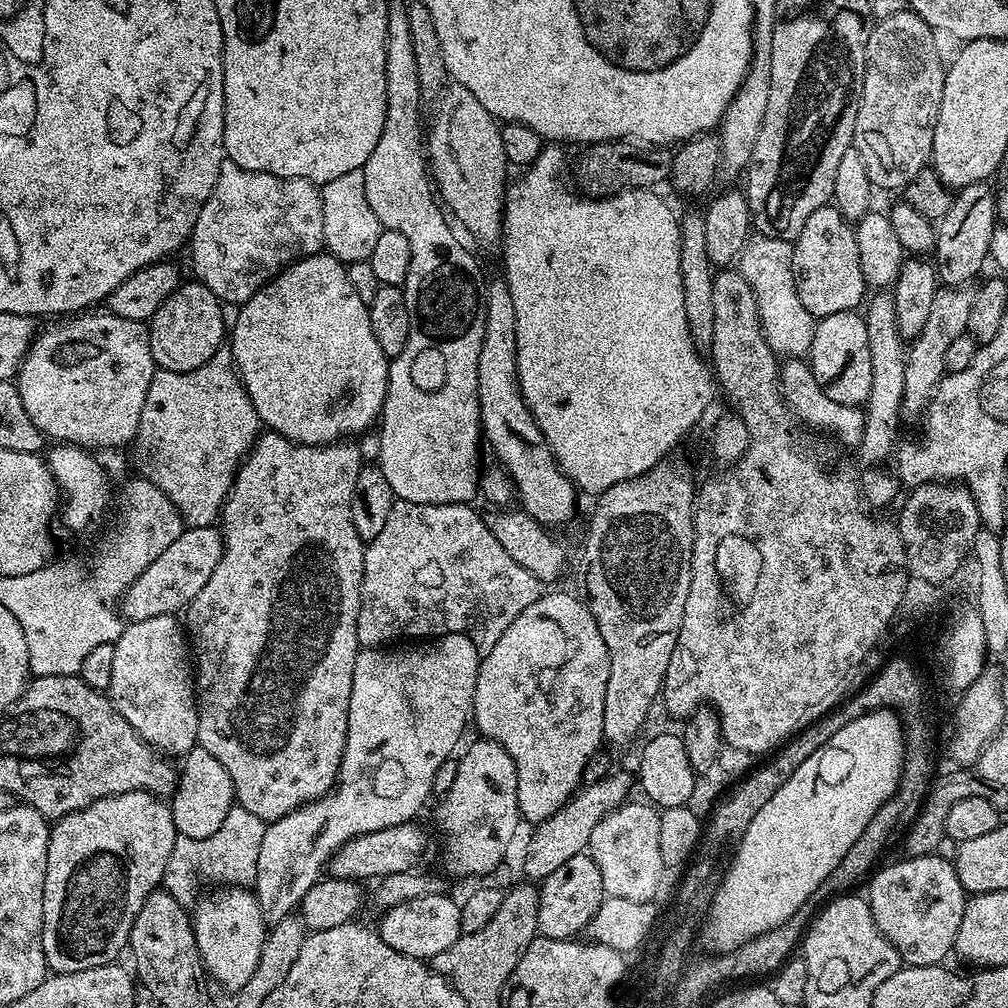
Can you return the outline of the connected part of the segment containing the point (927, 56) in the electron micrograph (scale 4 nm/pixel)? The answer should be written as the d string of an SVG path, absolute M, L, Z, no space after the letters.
M915 12L890 14L875 23L876 29L868 34L868 65L852 143L866 162L866 174L870 174L873 186L903 190L932 159L946 60L940 57L937 33Z

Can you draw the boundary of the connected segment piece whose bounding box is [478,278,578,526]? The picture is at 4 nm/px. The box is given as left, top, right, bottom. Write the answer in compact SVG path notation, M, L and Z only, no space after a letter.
M503 278L489 279L484 290L486 302L486 334L482 338L482 354L478 356L478 402L480 403L480 427L483 439L492 447L492 452L497 456L499 467L503 468L512 480L512 487L518 497L518 504L545 526L564 524L576 512L576 496L578 489L563 470L558 466L538 422L532 416L532 411L520 393L518 382L518 317L514 314L514 298L510 298L508 284Z

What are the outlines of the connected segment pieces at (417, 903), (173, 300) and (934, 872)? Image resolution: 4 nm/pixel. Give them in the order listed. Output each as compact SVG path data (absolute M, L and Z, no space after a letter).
M451 895L426 896L414 898L410 902L402 902L398 906L387 909L378 925L382 942L386 946L394 946L398 954L413 956L415 960L431 961L432 957L442 954L442 950L450 950L454 942L462 935L460 931L460 904L451 900Z
M199 280L181 283L180 287L158 306L148 324L150 350L157 369L166 372L189 372L202 366L225 343L224 304Z
M935 854L903 859L873 871L867 881L866 899L874 914L874 922L890 946L898 950L907 967L943 965L948 952L950 956L955 949L966 903L966 893L962 882L958 882L956 865L951 859Z

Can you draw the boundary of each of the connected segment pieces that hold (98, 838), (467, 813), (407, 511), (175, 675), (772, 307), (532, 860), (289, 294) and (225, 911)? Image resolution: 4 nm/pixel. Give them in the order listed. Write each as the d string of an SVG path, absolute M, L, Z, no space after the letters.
M127 792L114 794L86 806L82 810L72 812L69 816L62 817L51 825L48 833L48 857L46 858L46 882L42 894L42 950L53 973L73 972L74 970L90 970L90 966L102 966L113 963L121 951L127 949L130 930L134 926L134 918L138 918L138 910L150 894L163 885L166 874L166 862L170 862L170 850L174 850L177 838L172 809L161 797L153 796L151 792Z
M476 738L469 746L468 753L461 755L459 761L458 778L454 778L454 786L450 786L450 790L439 801L440 828L444 831L443 871L449 877L484 876L503 862L504 855L516 836L516 827L522 824L518 806L518 770L508 751L498 742L487 738Z
M393 499L390 515L386 518L386 526L378 533L378 538L367 541L364 549L364 573L362 574L362 590L360 591L360 613L358 614L358 638L364 648L379 648L391 645L393 642L416 642L421 638L435 638L446 634L462 634L474 642L474 646L481 652L494 650L494 642L506 634L510 622L530 606L542 594L542 583L534 574L520 566L518 562L506 552L502 542L494 538L488 529L488 521L472 509L471 503L466 504L419 504Z
M175 615L131 621L114 644L114 671L107 695L112 704L130 722L130 726L157 752L169 758L182 758L197 747L198 693L194 683L194 664L190 659L190 641Z
M755 235L749 239L738 268L755 292L760 324L763 326L768 345L780 352L784 350L785 357L804 358L810 350L810 342L814 342L816 320L806 310L806 306L798 302L794 286L792 245L791 241Z
M624 772L609 774L596 783L585 785L563 808L560 808L550 818L543 820L533 830L533 834L526 846L526 860L524 872L527 879L540 882L559 866L568 862L570 858L581 855L588 845L594 826L610 811L618 808L627 801L630 788L634 780Z
M317 254L296 261L239 305L239 310L238 322L230 326L230 351L265 429L295 444L335 444L356 438L352 436L379 421L390 358L374 338L368 305L358 298L354 286L350 286L347 267L335 256Z
M231 886L221 887L218 891L221 892L210 893L197 906L196 912L191 913L192 929L205 973L213 976L222 987L229 988L229 993L235 994L250 982L250 974L254 974L254 966L258 966L258 958L264 949L266 925L255 891Z

